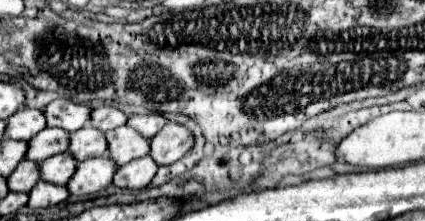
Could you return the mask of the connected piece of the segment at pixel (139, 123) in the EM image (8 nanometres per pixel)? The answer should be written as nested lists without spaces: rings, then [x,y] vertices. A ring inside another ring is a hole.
[[[150,112],[150,114],[134,114],[128,120],[128,126],[138,130],[140,134],[144,134],[146,138],[152,138],[154,134],[158,134],[158,130],[162,130],[162,126],[166,126],[166,116],[158,114],[158,112]]]

